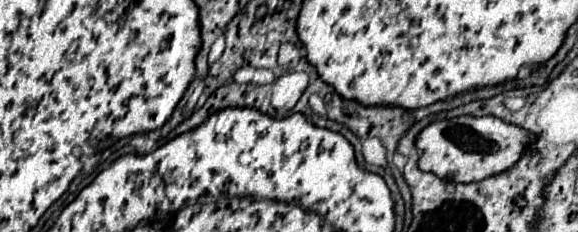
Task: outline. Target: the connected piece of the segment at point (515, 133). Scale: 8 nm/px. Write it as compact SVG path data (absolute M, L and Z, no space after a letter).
M453 117L453 119L441 119L431 125L427 125L421 133L415 137L415 147L421 151L419 157L419 169L425 173L433 173L445 181L455 183L473 183L487 179L495 173L507 171L511 165L515 165L525 151L535 141L535 137L511 123L505 123L497 117Z

